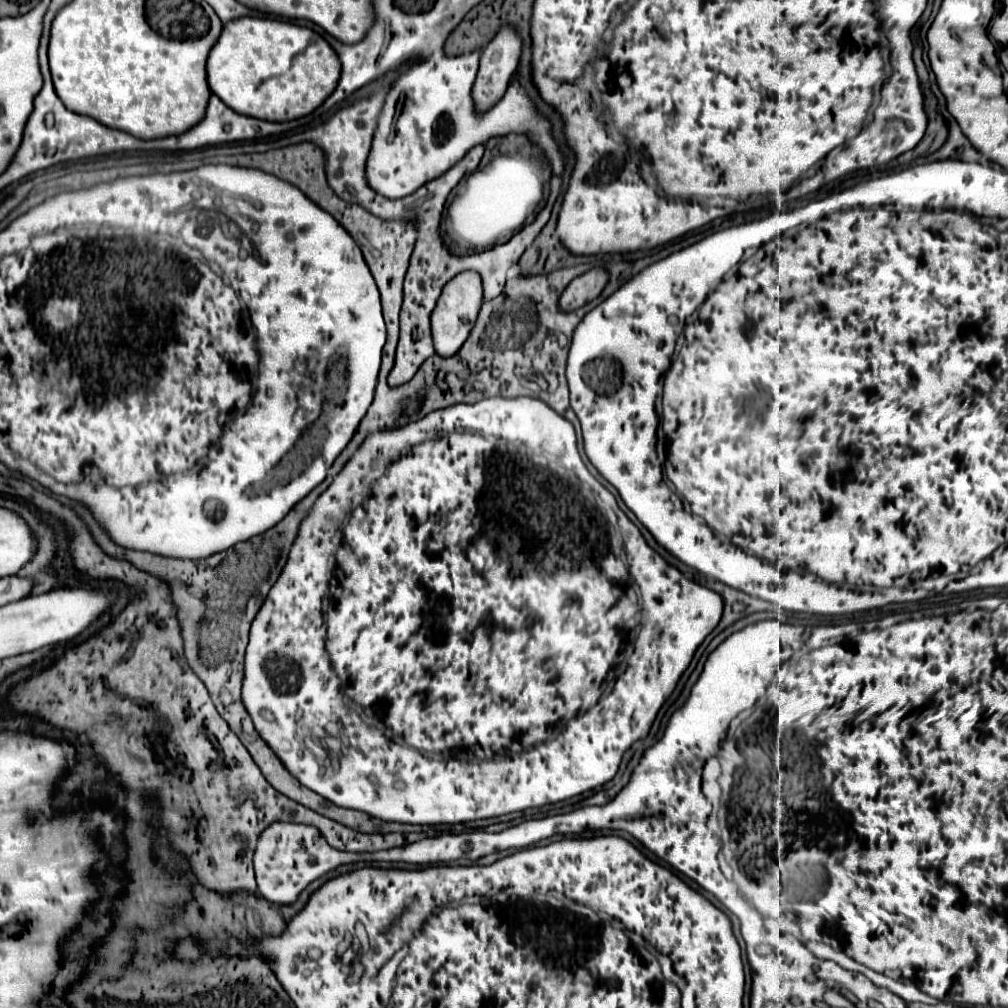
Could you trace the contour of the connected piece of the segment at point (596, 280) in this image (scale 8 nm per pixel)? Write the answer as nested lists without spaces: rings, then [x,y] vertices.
[[[591,268],[589,272],[577,276],[563,292],[559,306],[563,310],[577,310],[587,302],[595,300],[609,282],[609,272],[605,268]]]

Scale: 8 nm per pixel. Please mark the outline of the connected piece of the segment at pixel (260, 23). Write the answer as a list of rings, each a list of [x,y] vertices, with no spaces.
[[[243,16],[223,24],[223,32],[207,58],[207,82],[231,110],[269,122],[287,122],[311,114],[335,90],[341,74],[339,58],[333,48],[313,30],[281,20]]]

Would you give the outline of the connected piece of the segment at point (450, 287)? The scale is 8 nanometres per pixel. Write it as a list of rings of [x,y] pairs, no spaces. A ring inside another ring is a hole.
[[[473,270],[463,272],[445,284],[445,288],[437,300],[435,312],[431,314],[431,334],[435,340],[435,352],[439,356],[455,356],[459,352],[459,348],[467,342],[467,338],[477,322],[483,302],[485,302],[483,282],[481,282],[481,276]]]

